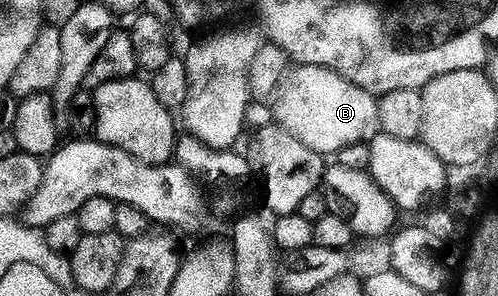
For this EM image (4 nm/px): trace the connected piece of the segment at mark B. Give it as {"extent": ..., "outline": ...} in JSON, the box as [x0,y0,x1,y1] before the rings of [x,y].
{"extent":[279,65,380,155],"outline":[[[317,65],[293,68],[286,86],[279,94],[279,101],[280,126],[290,131],[294,139],[302,139],[306,147],[321,155],[335,155],[350,143],[371,142],[380,132],[377,98],[332,69],[323,69]]]}

